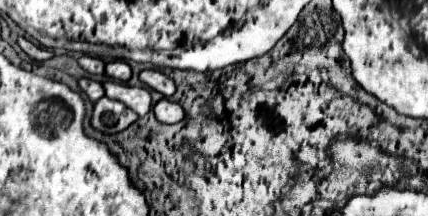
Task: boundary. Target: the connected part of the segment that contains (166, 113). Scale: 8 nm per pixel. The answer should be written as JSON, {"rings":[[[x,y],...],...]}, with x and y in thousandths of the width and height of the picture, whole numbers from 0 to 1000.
{"rings":[[[390,454],[371,463],[362,491],[357,491],[357,519],[367,537],[371,565],[381,574],[414,574],[423,556],[432,556],[432,509],[414,481],[414,472],[400,472]]]}

